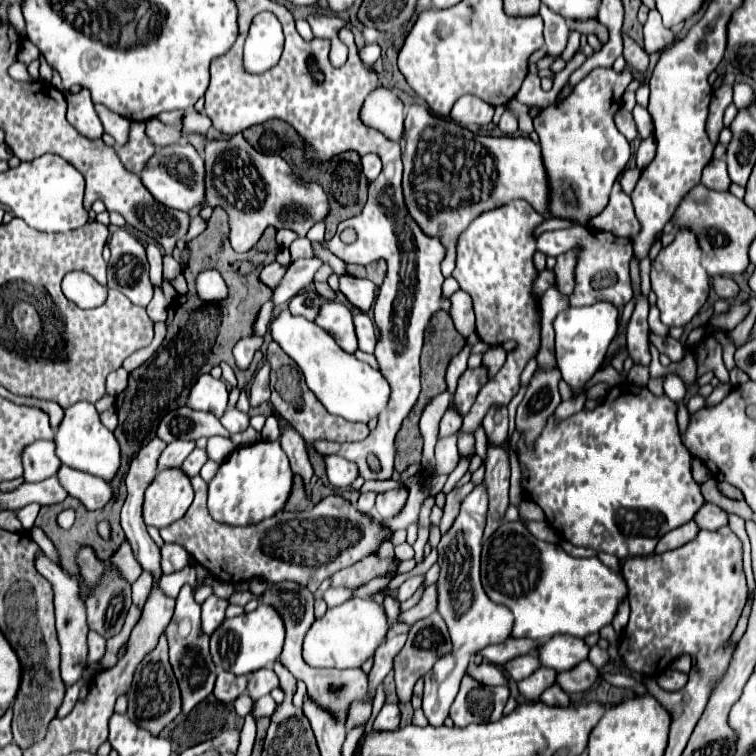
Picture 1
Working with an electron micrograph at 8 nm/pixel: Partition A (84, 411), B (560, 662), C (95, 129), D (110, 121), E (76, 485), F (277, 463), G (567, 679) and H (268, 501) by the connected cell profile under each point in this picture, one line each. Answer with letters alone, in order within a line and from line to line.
A
B
C
D
E
F H
G

